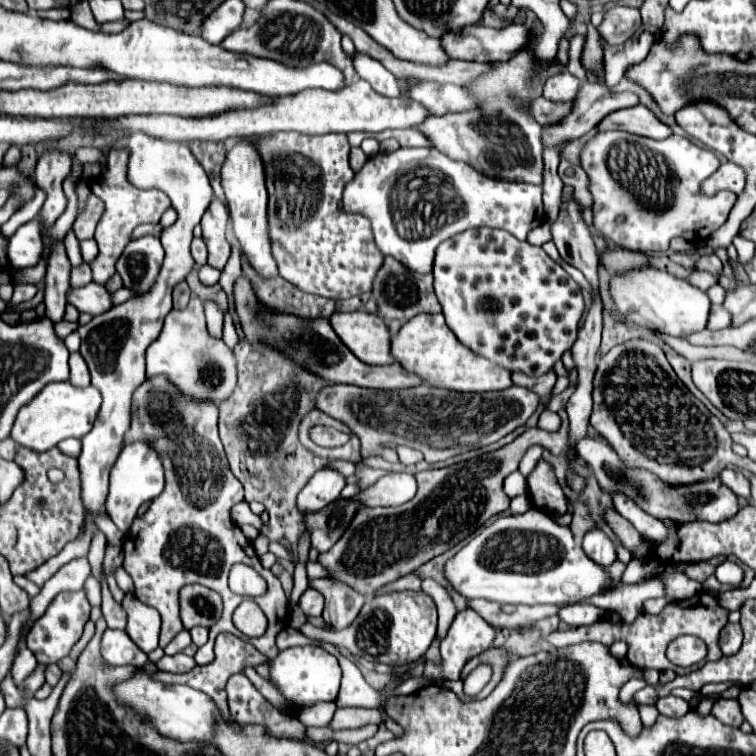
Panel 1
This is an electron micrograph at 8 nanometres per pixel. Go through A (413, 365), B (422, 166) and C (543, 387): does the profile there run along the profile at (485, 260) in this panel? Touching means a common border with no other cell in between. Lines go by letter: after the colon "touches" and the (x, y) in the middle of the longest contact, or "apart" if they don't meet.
A: touches (470, 348)
B: touches (474, 228)
C: touches (531, 375)

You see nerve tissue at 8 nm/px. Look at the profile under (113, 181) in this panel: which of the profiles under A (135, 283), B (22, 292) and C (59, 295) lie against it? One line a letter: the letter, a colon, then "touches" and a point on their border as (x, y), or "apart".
A: touches (120, 256)
B: apart
C: apart

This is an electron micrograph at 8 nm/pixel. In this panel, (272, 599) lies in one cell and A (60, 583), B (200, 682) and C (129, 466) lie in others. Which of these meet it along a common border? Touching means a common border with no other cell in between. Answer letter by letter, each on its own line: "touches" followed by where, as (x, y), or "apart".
A: apart
B: touches (239, 638)
C: touches (158, 457)

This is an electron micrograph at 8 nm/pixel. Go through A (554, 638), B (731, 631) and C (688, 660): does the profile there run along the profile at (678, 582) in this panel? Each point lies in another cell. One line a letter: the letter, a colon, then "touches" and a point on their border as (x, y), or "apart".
A: touches (688, 598)
B: apart
C: apart

